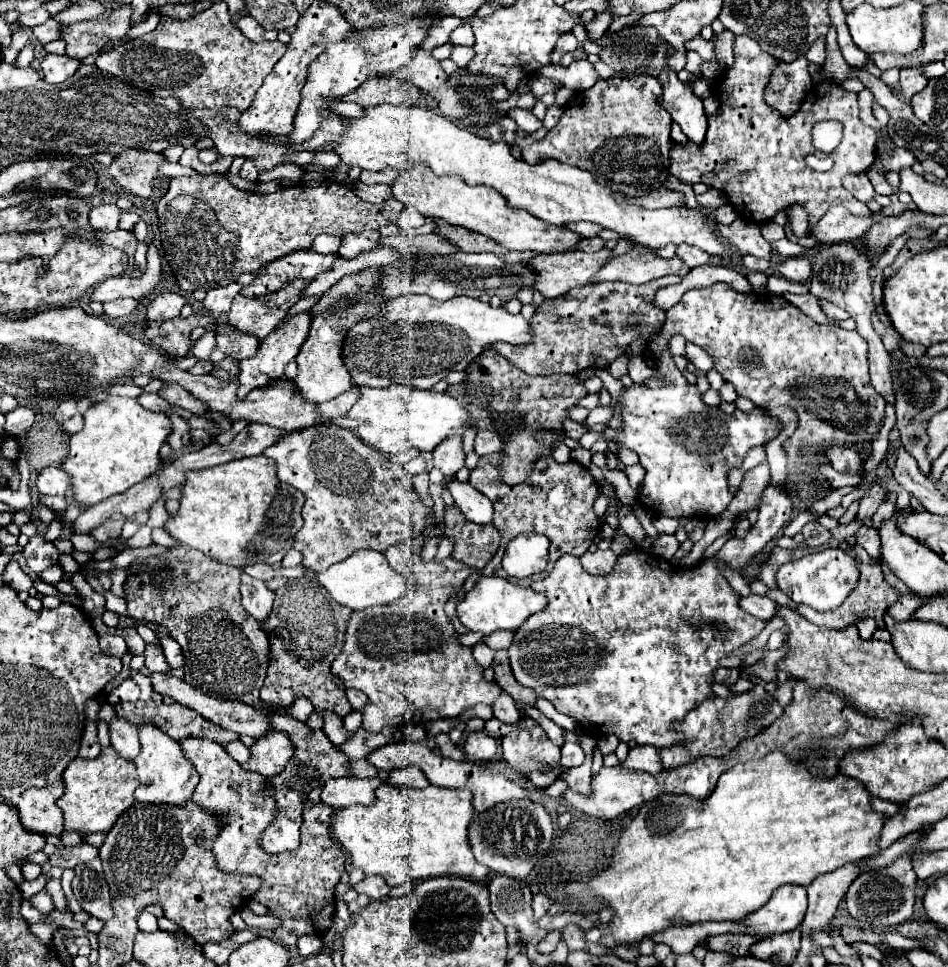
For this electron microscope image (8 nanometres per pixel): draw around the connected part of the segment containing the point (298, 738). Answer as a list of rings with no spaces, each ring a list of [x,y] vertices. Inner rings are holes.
[[[275,714],[275,730],[285,730],[291,740],[295,742],[295,758],[285,766],[283,774],[271,778],[271,794],[275,794],[275,800],[279,802],[279,814],[271,828],[263,832],[261,846],[267,852],[285,852],[285,850],[297,850],[299,848],[299,828],[301,828],[301,802],[307,798],[307,794],[321,786],[317,780],[331,780],[339,776],[351,776],[349,758],[345,752],[341,752],[323,730],[311,730],[305,722],[293,720],[285,714]]]

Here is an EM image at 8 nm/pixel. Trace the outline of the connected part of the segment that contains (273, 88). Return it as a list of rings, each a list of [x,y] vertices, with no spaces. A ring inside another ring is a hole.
[[[313,2],[309,6],[307,14],[299,16],[297,30],[291,34],[291,42],[287,44],[287,52],[275,64],[275,70],[265,78],[263,86],[259,88],[259,94],[255,96],[255,102],[249,110],[245,110],[239,118],[239,128],[251,138],[273,138],[273,136],[289,136],[293,132],[293,118],[297,112],[297,106],[301,102],[301,90],[307,82],[309,66],[313,60],[317,60],[327,44],[343,42],[353,32],[351,24],[343,18],[343,14],[335,6],[327,6],[325,2]]]

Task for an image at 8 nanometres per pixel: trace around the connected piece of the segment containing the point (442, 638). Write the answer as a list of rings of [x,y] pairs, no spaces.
[[[417,536],[411,538],[409,542],[395,544],[383,552],[389,564],[395,570],[399,570],[399,574],[403,574],[405,578],[415,578],[415,590],[411,594],[405,594],[401,602],[393,602],[391,606],[377,606],[375,610],[353,612],[349,618],[343,652],[331,664],[331,672],[345,684],[345,688],[357,688],[369,696],[369,704],[361,712],[363,728],[369,732],[379,732],[385,724],[399,728],[403,724],[427,724],[441,718],[457,718],[467,708],[479,702],[493,706],[493,702],[501,694],[501,688],[495,682],[487,682],[483,678],[483,668],[475,662],[473,650],[457,642],[457,632],[443,610],[447,598],[457,588],[461,588],[469,576],[481,574],[483,570],[467,566],[465,562],[455,558],[441,560],[441,604],[439,604],[439,562],[421,560],[421,548],[423,536]]]

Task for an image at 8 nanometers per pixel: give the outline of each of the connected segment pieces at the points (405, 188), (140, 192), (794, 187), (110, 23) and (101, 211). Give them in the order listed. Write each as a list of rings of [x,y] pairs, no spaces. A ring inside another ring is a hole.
[[[415,164],[409,170],[401,170],[393,182],[393,196],[403,206],[413,206],[427,220],[445,220],[453,226],[489,236],[507,250],[533,250],[533,252],[565,252],[573,248],[581,236],[567,228],[547,224],[525,210],[509,208],[507,200],[489,186],[467,186],[461,178],[442,176],[439,178],[429,166]]]
[[[129,148],[113,158],[109,174],[119,182],[123,192],[145,200],[155,194],[155,174],[163,162],[167,162],[163,154]]]
[[[735,38],[735,64],[725,70],[717,82],[717,98],[721,100],[721,108],[709,118],[705,146],[703,150],[695,150],[691,142],[685,146],[671,144],[671,174],[685,184],[703,182],[711,188],[725,190],[735,210],[753,222],[769,222],[777,210],[783,210],[795,202],[805,204],[809,210],[809,224],[819,222],[831,206],[839,204],[847,206],[847,210],[859,218],[863,218],[861,212],[869,218],[871,210],[849,196],[849,192],[841,186],[843,176],[865,174],[875,160],[877,130],[863,124],[859,118],[857,94],[845,92],[835,82],[821,82],[807,94],[799,112],[789,118],[781,118],[763,100],[763,86],[775,66],[777,60],[763,52],[753,38]],[[821,120],[837,120],[843,124],[841,144],[827,154],[835,160],[835,166],[825,174],[807,168],[803,160],[807,154],[817,152],[811,130],[815,122]]]
[[[123,6],[89,22],[69,24],[61,36],[67,42],[67,54],[71,58],[85,58],[87,54],[99,52],[113,38],[131,37],[131,15],[131,7]]]
[[[115,204],[95,206],[89,212],[89,224],[93,230],[99,230],[99,232],[119,230],[119,218],[121,218],[121,210]]]

